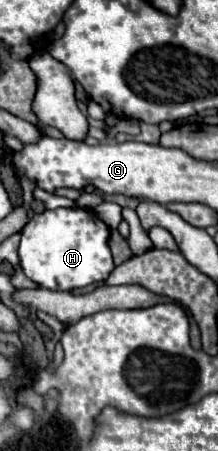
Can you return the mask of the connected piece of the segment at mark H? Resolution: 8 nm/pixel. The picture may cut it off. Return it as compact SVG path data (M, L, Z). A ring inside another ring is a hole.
M53 209L35 215L21 233L19 259L25 275L45 289L71 291L105 283L115 269L109 251L109 227L91 209Z

